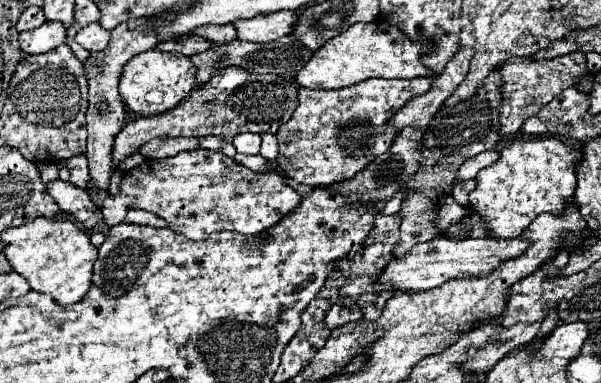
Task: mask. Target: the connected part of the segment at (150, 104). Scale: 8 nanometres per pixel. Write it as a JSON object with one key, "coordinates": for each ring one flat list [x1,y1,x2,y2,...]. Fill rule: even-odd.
{"coordinates":[[156,49,144,51,136,57,132,57,120,77,120,97,126,103,126,107,136,115,158,115,168,109,174,109,184,97,196,87,194,79,194,65,188,57,182,57,178,53,162,53]]}

